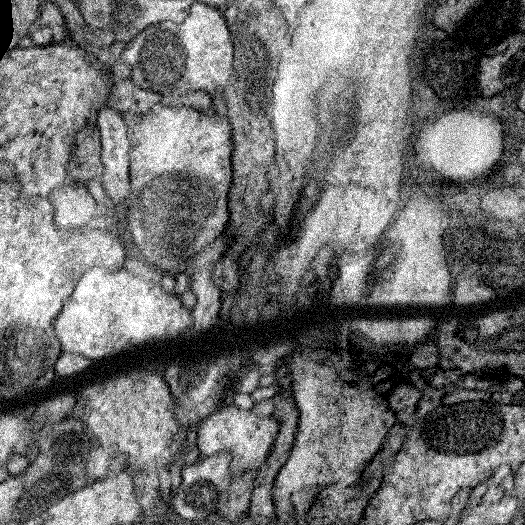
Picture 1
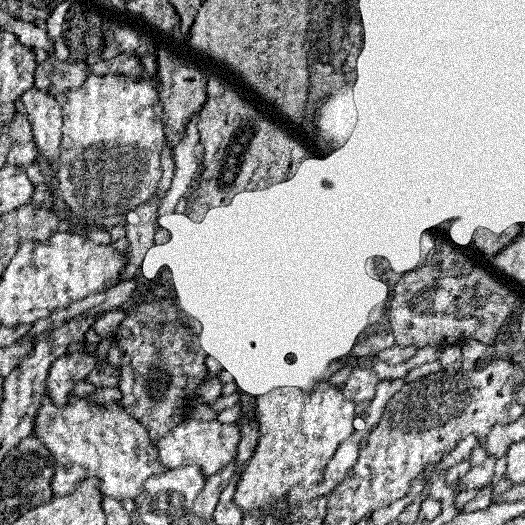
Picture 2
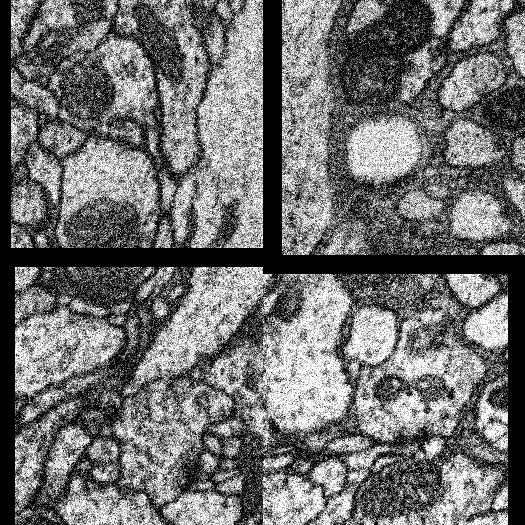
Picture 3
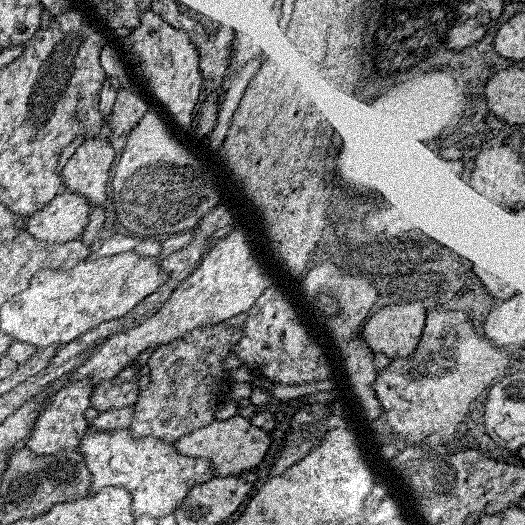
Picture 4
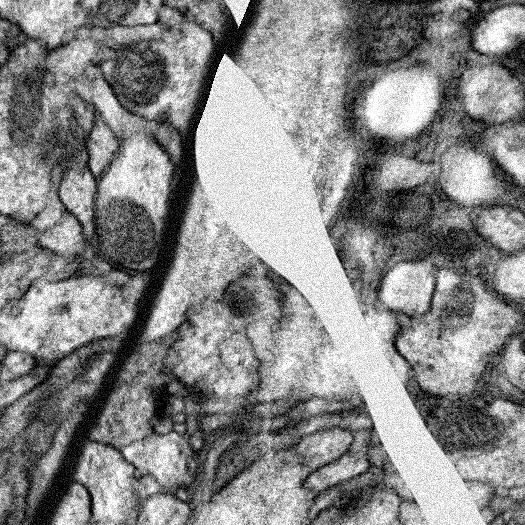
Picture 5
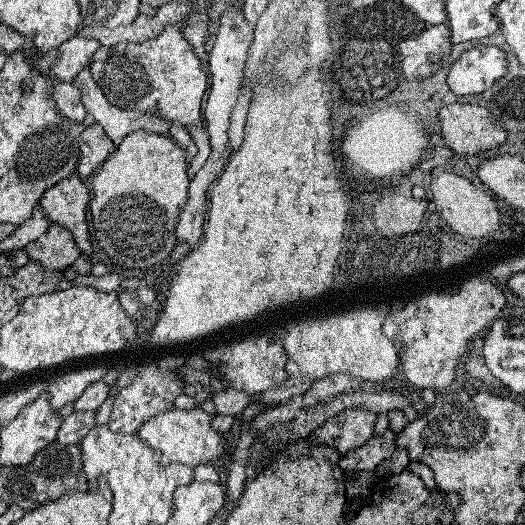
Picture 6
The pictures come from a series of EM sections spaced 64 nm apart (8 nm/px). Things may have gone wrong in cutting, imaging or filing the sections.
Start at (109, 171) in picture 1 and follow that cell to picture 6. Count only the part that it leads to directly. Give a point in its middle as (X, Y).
(67, 98)

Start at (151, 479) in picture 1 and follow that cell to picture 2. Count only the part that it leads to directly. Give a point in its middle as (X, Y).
(118, 519)

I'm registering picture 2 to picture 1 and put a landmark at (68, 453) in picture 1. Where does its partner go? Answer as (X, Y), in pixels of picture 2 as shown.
(26, 470)

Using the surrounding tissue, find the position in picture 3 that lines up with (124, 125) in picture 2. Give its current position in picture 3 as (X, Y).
(120, 185)

